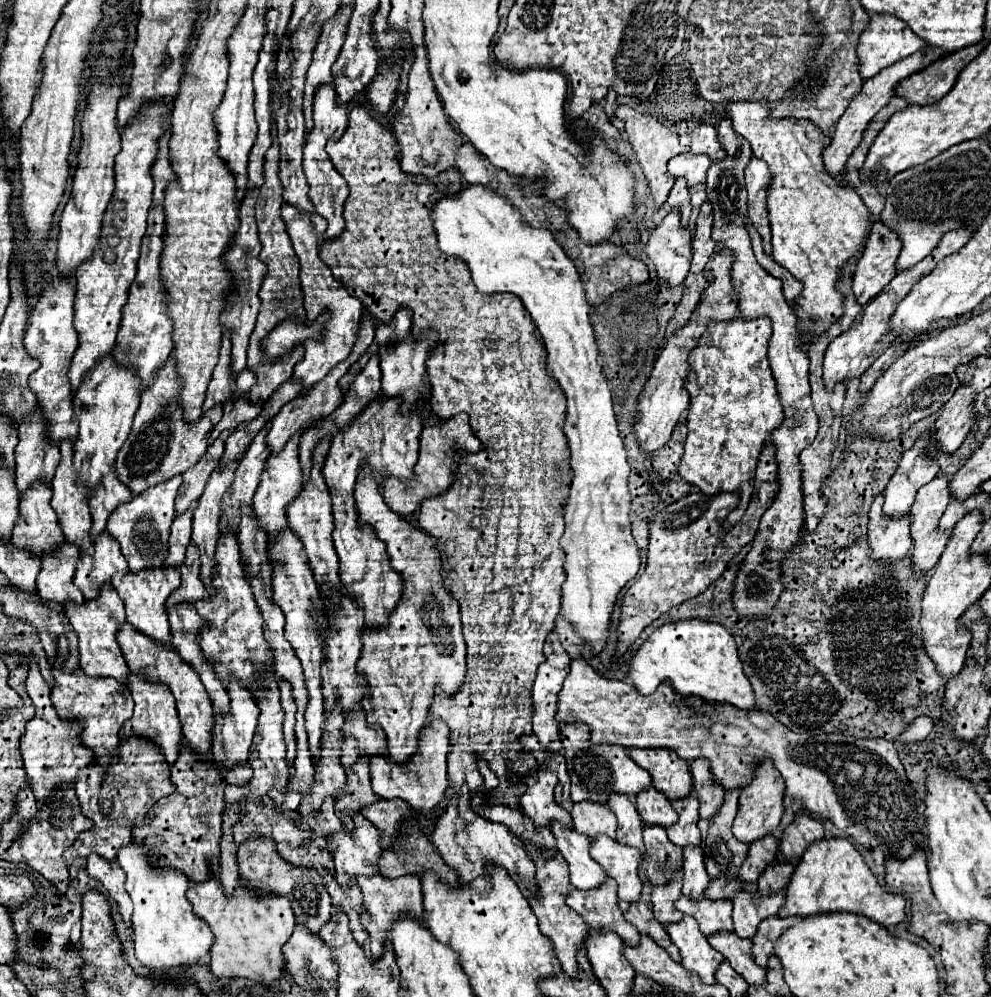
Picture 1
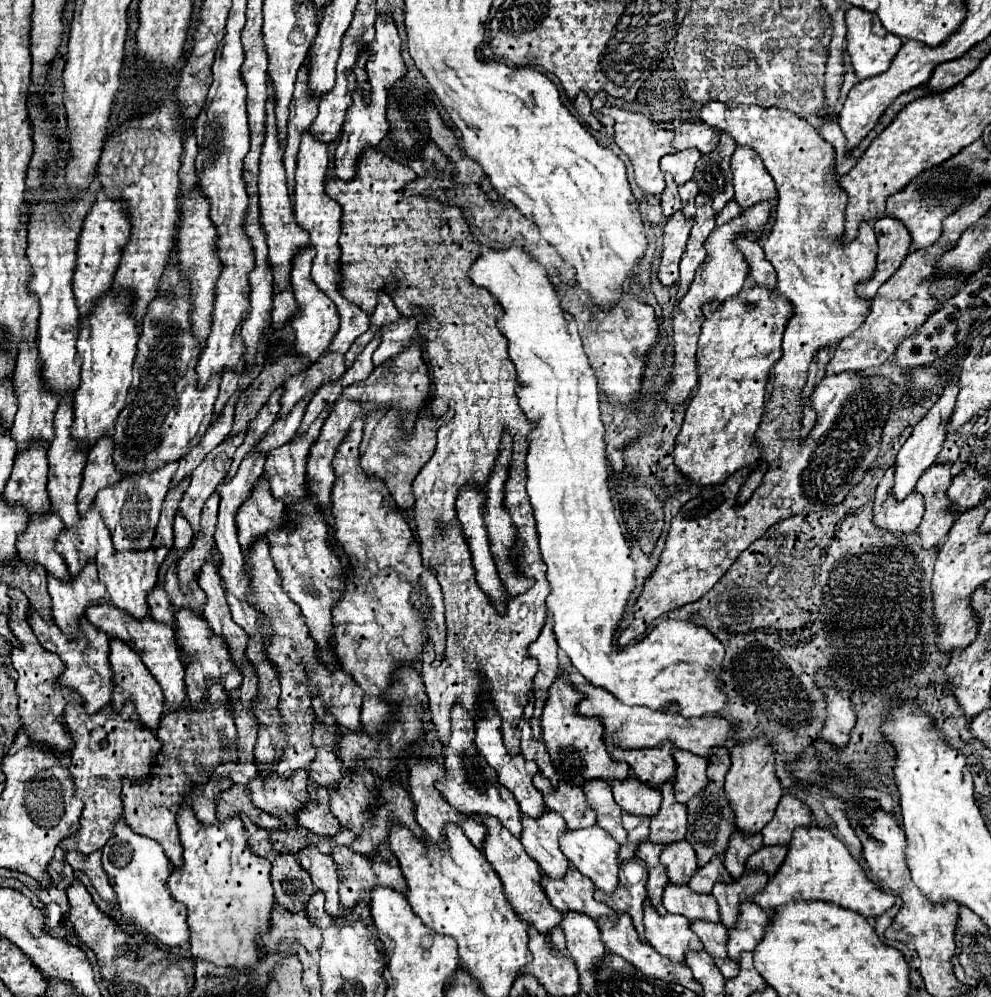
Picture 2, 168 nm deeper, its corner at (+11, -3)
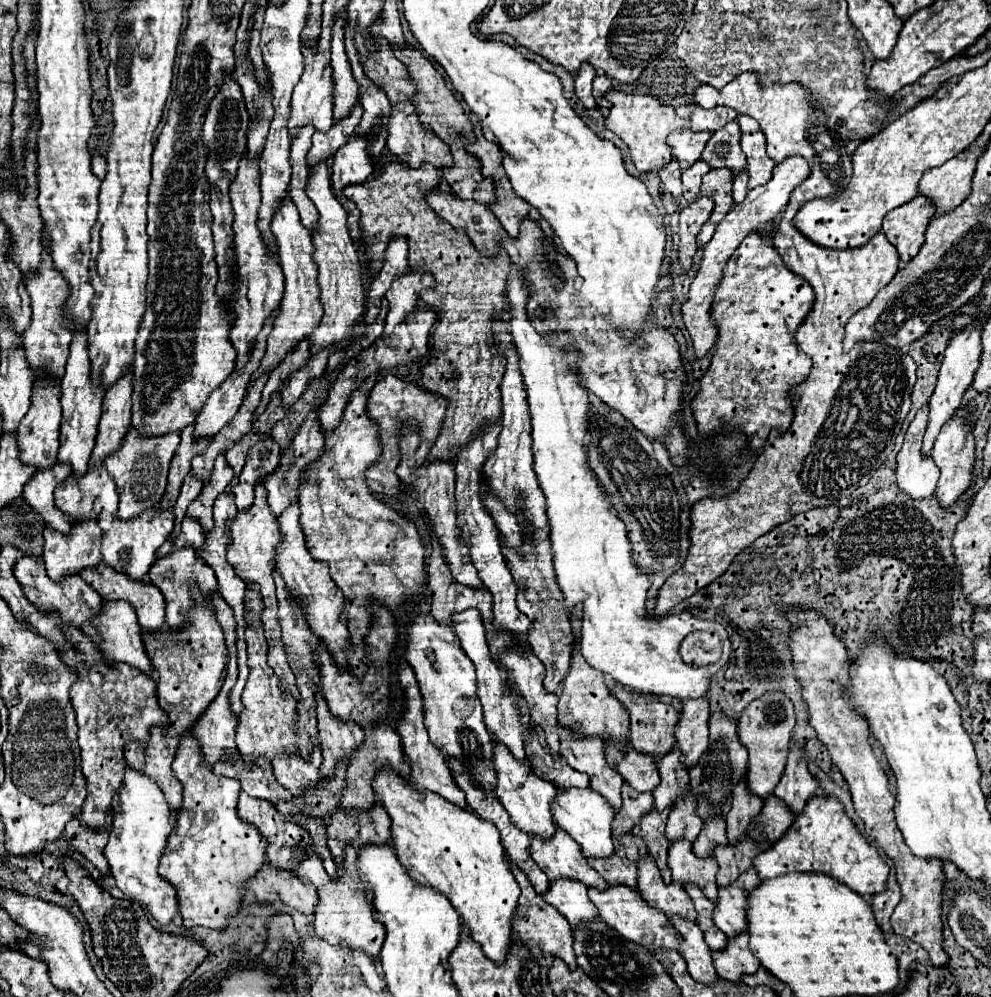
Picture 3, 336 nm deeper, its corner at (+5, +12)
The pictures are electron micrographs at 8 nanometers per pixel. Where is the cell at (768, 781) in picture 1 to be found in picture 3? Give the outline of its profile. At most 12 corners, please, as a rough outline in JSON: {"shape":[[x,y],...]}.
{"shape":[[766,693],[744,709],[746,783],[768,799],[784,773],[794,705]]}

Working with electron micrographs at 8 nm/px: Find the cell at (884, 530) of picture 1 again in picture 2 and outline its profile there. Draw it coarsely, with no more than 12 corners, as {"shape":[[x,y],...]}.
{"shape":[[894,466],[876,488],[874,522],[892,532],[912,532],[924,500],[912,492],[892,496]]}

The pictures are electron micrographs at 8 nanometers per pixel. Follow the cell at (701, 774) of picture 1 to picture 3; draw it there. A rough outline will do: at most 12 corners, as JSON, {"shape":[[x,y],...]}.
{"shape":[[708,699],[682,701],[674,737],[686,769],[708,749]]}

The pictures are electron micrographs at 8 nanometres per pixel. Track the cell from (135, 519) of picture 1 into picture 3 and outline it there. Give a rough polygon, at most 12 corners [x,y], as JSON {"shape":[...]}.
{"shape":[[180,433],[138,437],[104,461],[120,519],[160,503]]}

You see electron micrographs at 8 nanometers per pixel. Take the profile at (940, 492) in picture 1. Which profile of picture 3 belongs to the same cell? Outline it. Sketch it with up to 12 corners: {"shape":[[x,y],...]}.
{"shape":[[960,407],[940,431],[932,459],[936,499],[948,509],[968,489],[974,439]]}

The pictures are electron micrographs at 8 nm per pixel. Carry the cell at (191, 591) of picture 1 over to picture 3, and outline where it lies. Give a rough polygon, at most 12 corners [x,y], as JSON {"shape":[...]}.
{"shape":[[186,475],[180,497],[174,505],[176,525],[188,505],[200,495],[202,481]]}

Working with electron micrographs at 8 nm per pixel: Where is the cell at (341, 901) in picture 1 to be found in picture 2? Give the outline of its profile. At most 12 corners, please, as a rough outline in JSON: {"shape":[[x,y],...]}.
{"shape":[[308,846],[302,868],[326,894],[326,912],[340,916],[338,874],[332,856]]}

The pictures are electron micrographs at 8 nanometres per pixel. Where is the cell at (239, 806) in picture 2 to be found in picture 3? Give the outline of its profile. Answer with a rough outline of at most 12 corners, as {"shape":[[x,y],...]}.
{"shape":[[216,763],[212,773],[238,779],[244,793],[274,805],[292,799],[272,765]]}

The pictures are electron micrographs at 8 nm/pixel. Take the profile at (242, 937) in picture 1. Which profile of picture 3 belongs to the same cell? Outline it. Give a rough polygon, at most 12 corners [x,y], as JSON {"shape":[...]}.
{"shape":[[192,735],[158,873],[186,929],[222,931],[266,865],[266,837],[238,817],[236,779],[204,765]]}

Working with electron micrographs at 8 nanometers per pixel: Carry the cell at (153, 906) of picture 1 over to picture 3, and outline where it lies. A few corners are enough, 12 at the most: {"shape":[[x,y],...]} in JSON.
{"shape":[[128,767],[104,849],[116,887],[158,923],[180,913],[158,873],[172,833],[162,791]]}

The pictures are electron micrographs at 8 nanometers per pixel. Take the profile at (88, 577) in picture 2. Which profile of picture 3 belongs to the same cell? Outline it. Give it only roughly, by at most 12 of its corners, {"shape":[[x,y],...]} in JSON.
{"shape":[[98,521],[70,537],[44,539],[46,573],[56,583],[102,563]]}

